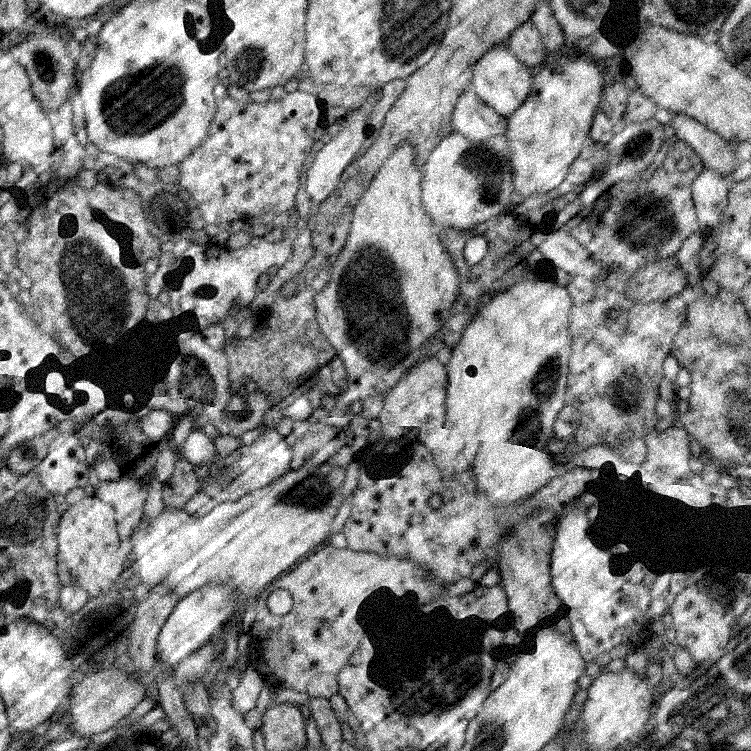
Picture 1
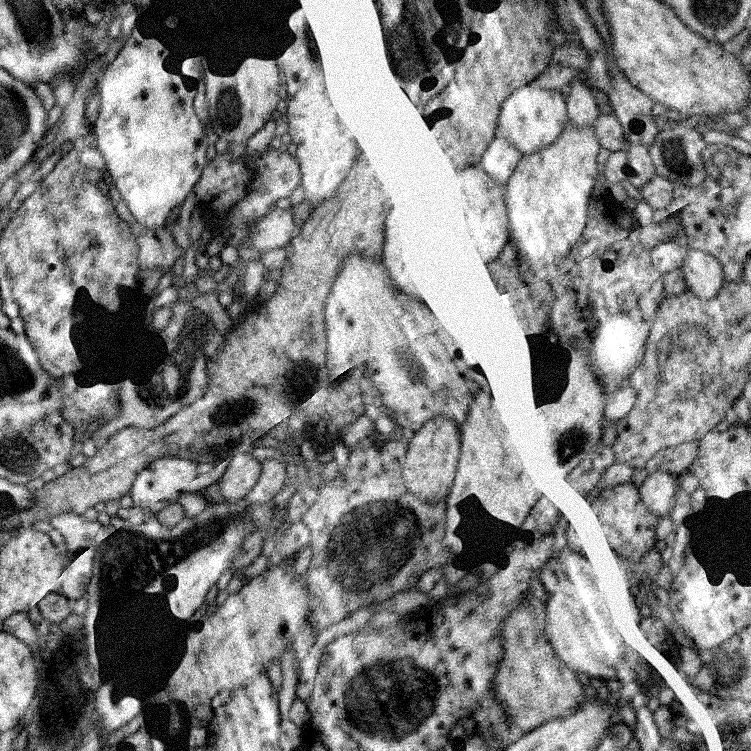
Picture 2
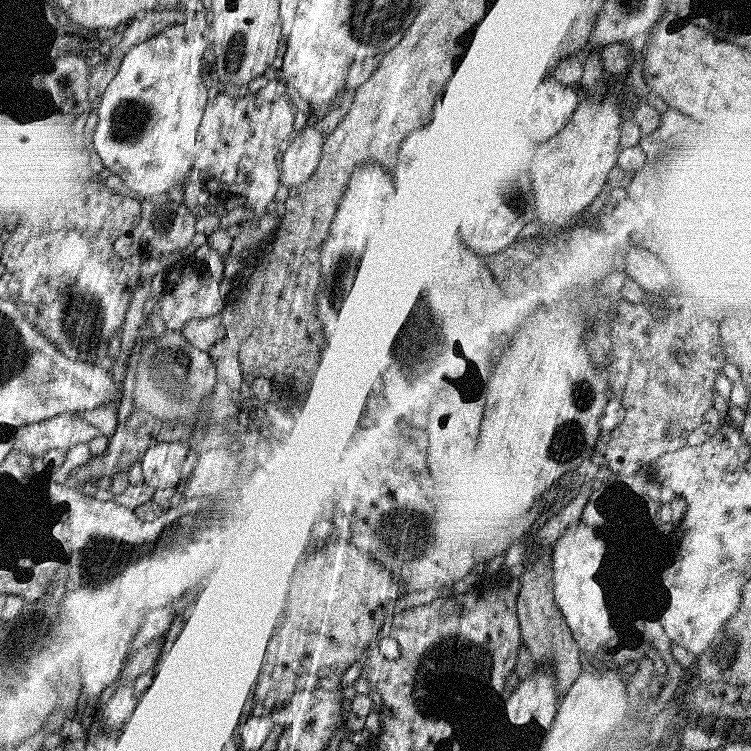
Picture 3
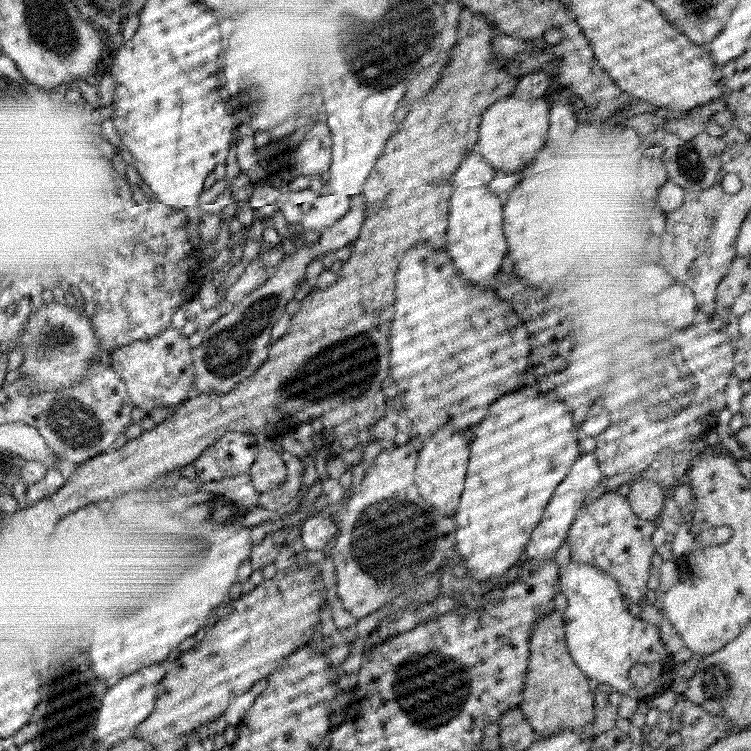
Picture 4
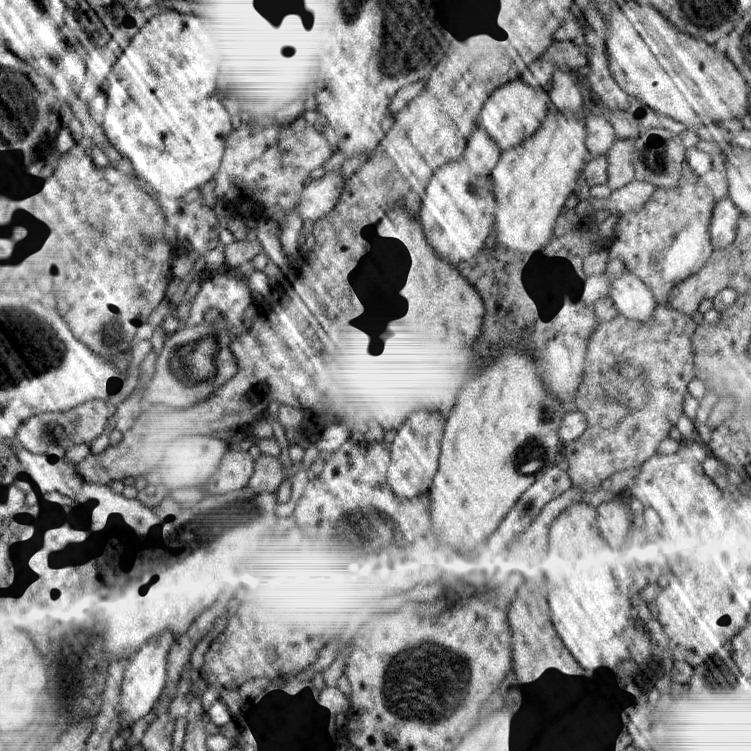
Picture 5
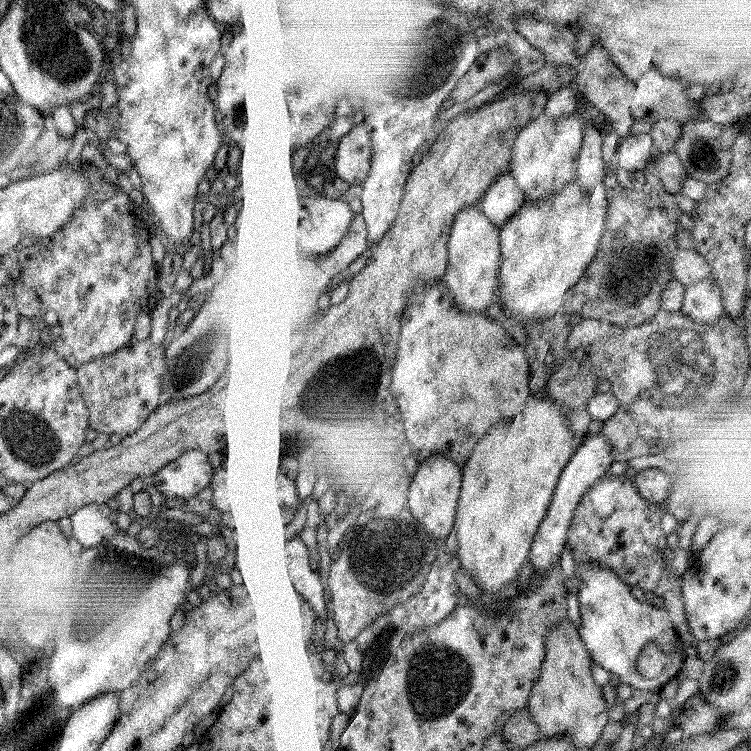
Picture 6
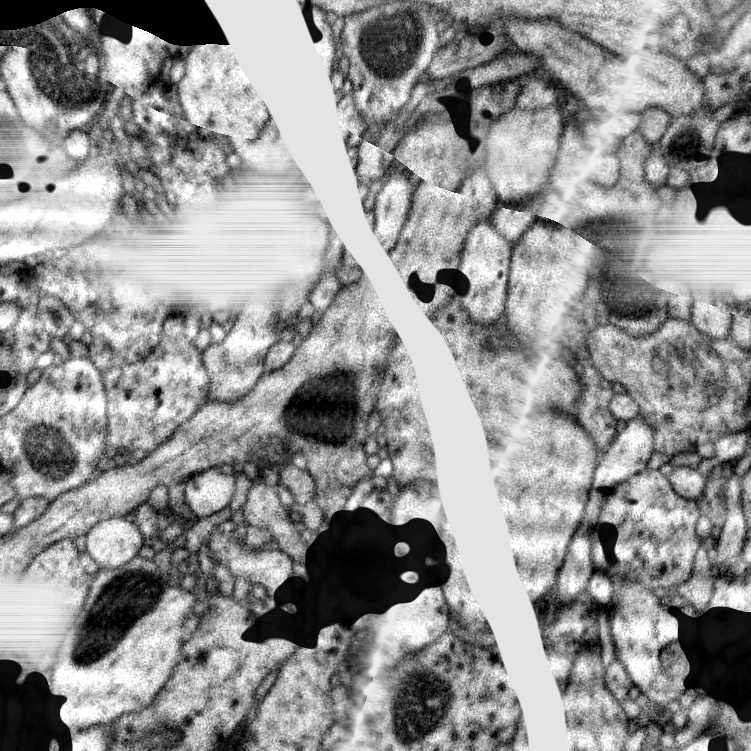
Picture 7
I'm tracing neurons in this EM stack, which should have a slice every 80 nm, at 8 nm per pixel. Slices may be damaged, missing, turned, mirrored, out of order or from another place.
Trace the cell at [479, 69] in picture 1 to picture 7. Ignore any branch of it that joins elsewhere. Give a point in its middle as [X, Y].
[522, 145]

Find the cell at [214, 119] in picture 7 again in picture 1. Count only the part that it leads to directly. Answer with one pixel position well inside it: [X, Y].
[263, 13]

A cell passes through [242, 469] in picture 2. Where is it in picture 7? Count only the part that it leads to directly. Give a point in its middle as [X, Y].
[262, 508]

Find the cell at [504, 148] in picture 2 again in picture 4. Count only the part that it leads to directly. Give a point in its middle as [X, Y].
[474, 174]

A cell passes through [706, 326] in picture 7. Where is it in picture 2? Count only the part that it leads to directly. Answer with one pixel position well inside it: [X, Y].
[702, 273]

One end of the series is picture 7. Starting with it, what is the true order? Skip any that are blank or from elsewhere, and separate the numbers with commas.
7, 6, 4, 2, 5, 3, 1

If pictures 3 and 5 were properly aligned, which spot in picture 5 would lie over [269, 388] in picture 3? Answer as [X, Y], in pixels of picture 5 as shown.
[289, 409]

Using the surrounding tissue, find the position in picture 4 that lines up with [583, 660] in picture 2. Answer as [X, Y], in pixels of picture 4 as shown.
[593, 662]

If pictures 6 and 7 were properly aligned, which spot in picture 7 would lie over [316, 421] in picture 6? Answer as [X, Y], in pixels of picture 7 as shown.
[295, 436]

